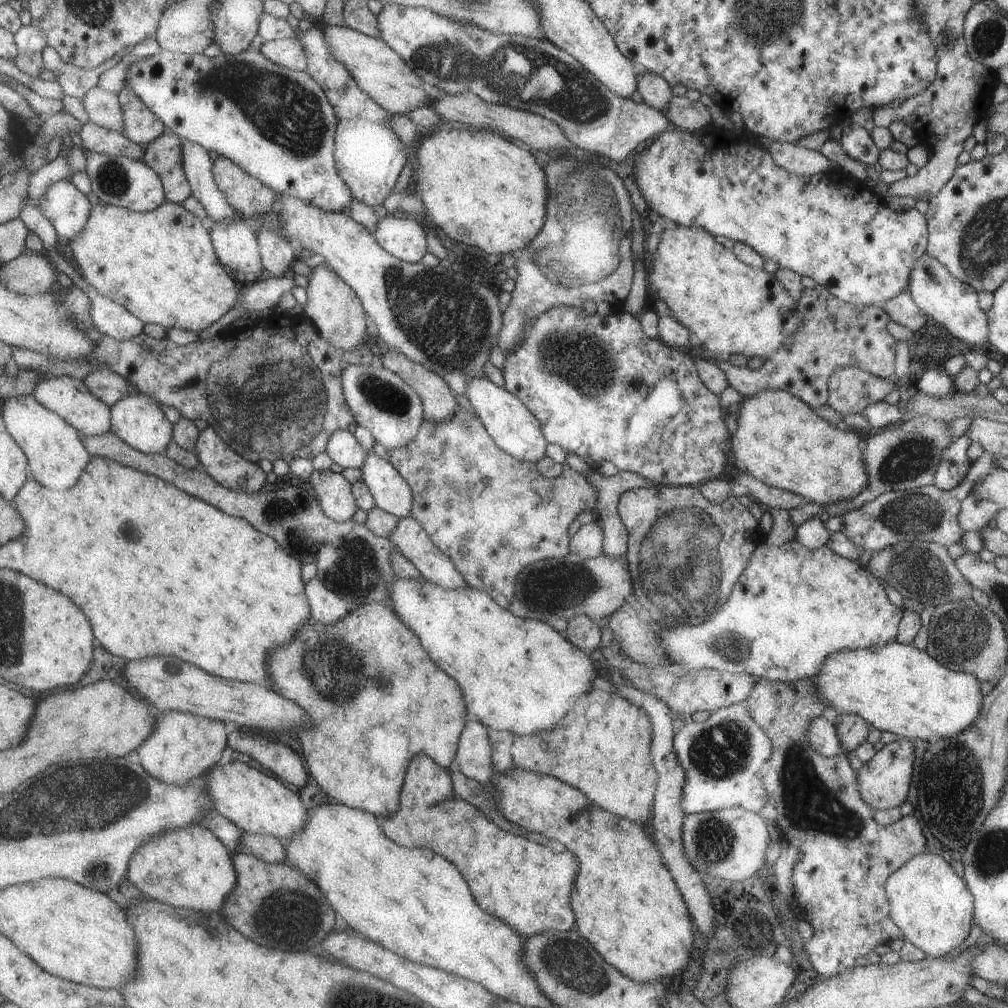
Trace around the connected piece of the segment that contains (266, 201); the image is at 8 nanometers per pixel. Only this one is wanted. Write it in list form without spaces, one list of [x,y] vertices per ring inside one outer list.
[[[220,156],[213,168],[216,182],[222,189],[222,192],[228,197],[228,201],[235,205],[238,211],[242,213],[245,219],[253,219],[257,215],[271,213],[273,204],[277,200],[277,194],[268,185],[262,184],[257,178],[248,174],[243,168],[240,168],[233,160]]]

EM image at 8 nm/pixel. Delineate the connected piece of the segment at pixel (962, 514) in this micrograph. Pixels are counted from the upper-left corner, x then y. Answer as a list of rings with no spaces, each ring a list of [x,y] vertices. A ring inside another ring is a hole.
[[[968,495],[960,503],[960,512],[957,514],[956,523],[961,526],[964,532],[978,532],[991,519],[995,519],[999,510],[1002,510],[1002,508],[989,500],[976,499],[972,495]]]

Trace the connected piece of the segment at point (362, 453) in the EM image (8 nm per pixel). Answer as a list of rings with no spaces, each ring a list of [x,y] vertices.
[[[341,430],[334,434],[328,445],[329,458],[345,469],[363,469],[368,450],[361,445],[353,432]]]

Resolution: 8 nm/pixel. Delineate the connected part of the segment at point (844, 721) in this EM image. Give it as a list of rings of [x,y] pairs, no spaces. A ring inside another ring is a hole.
[[[837,713],[833,724],[844,753],[855,751],[871,730],[868,723],[855,714]]]

